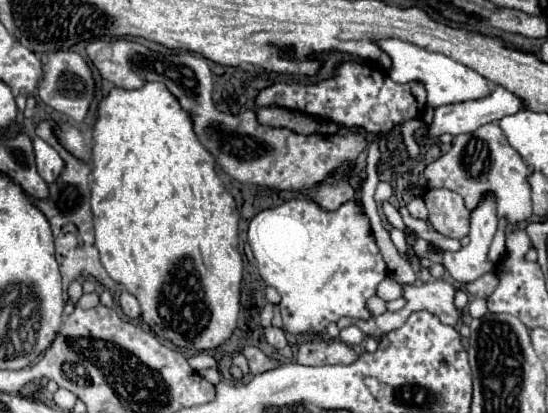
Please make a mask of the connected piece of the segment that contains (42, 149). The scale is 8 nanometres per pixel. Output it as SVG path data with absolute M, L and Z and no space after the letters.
M33 137L33 151L35 151L35 165L39 175L47 183L53 183L63 169L63 159L57 155L57 151L51 145L47 145L39 137Z

